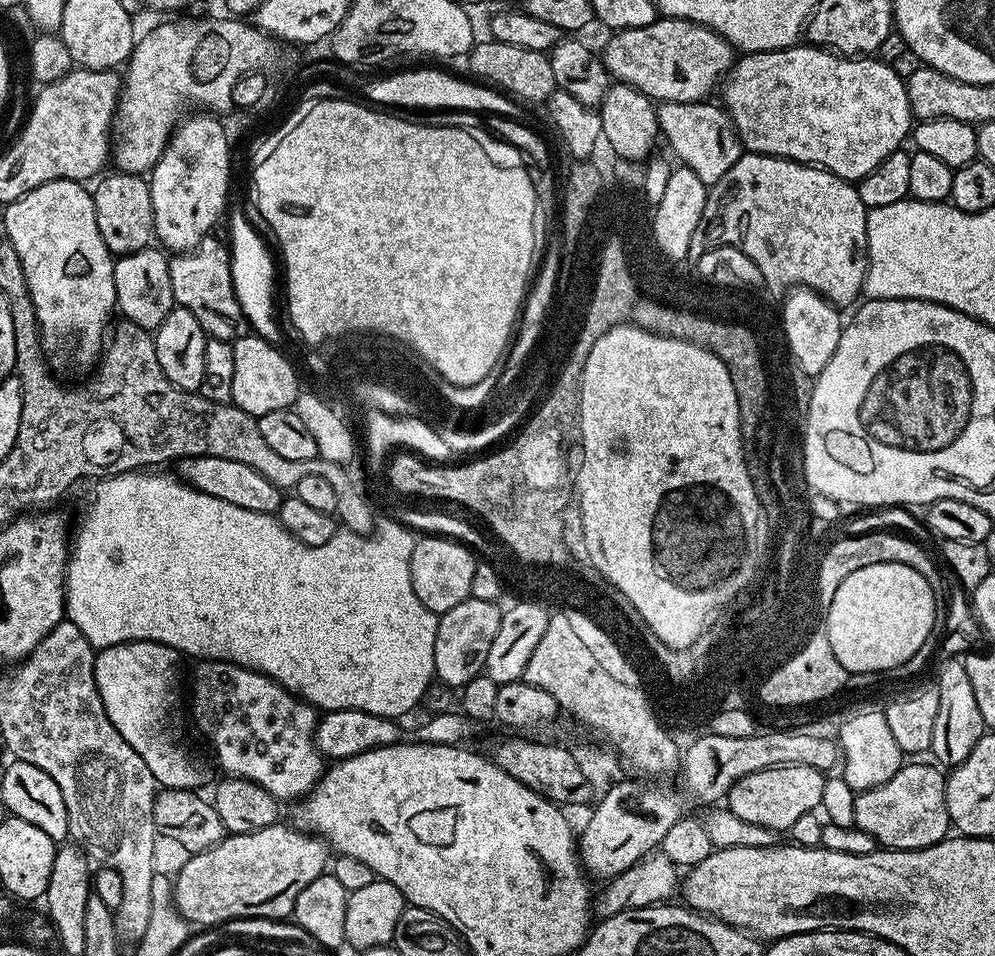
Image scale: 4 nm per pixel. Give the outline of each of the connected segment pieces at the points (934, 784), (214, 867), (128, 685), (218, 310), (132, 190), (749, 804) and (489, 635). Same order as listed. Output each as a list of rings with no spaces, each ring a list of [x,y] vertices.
[[[924,762],[905,763],[890,782],[856,794],[854,825],[870,834],[881,849],[909,852],[929,848],[950,835],[952,819],[946,806],[945,773],[935,763],[920,763]]]
[[[277,822],[262,830],[225,835],[222,842],[204,852],[193,852],[187,859],[180,873],[175,873],[172,903],[189,925],[221,926],[234,919],[283,921],[291,917],[298,894],[302,894],[302,890],[306,890],[314,878],[325,875],[330,864],[330,849],[319,835],[301,832],[295,826],[287,828],[284,822]]]
[[[135,640],[99,649],[94,656],[94,678],[114,730],[138,750],[157,785],[191,792],[207,782],[208,764],[184,745],[184,732],[180,729],[180,660],[181,653],[170,646]]]
[[[212,234],[206,235],[196,248],[169,259],[170,286],[174,290],[177,305],[190,310],[190,314],[198,318],[198,326],[202,326],[205,336],[231,342],[249,335],[250,325],[234,290],[229,245],[214,237]]]
[[[119,170],[113,171],[113,173],[113,176],[105,175],[103,178],[97,179],[96,188],[93,187],[91,193],[94,202],[94,218],[98,218],[98,234],[102,234],[102,242],[106,242],[113,257],[119,258],[134,254],[153,243],[154,210],[151,209],[151,186],[143,175]]]
[[[778,766],[746,774],[728,792],[728,812],[742,818],[742,822],[754,822],[754,826],[766,826],[778,834],[787,833],[801,814],[815,812],[820,808],[825,773],[810,766]]]
[[[471,598],[458,602],[454,610],[446,610],[438,619],[438,634],[434,638],[435,679],[452,690],[463,688],[470,678],[484,671],[486,654],[490,654],[490,642],[498,634],[502,608],[497,602],[482,602]]]

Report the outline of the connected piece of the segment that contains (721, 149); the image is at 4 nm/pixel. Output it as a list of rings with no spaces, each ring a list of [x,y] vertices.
[[[670,102],[661,103],[656,109],[663,139],[668,139],[668,144],[672,147],[671,155],[683,167],[694,170],[698,178],[702,178],[702,182],[709,186],[717,184],[722,174],[729,172],[742,155],[740,135],[736,133],[732,119],[719,103],[712,103]]]

